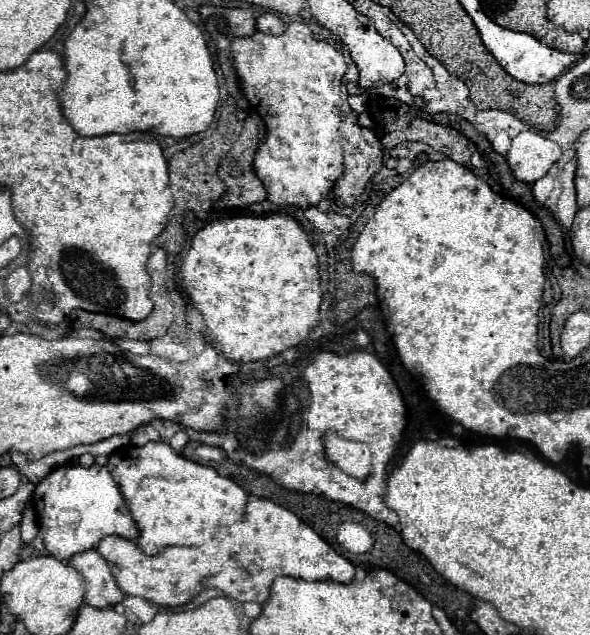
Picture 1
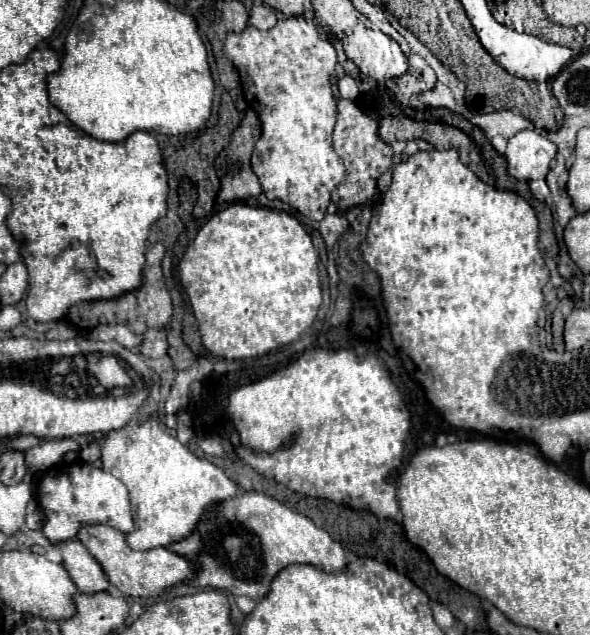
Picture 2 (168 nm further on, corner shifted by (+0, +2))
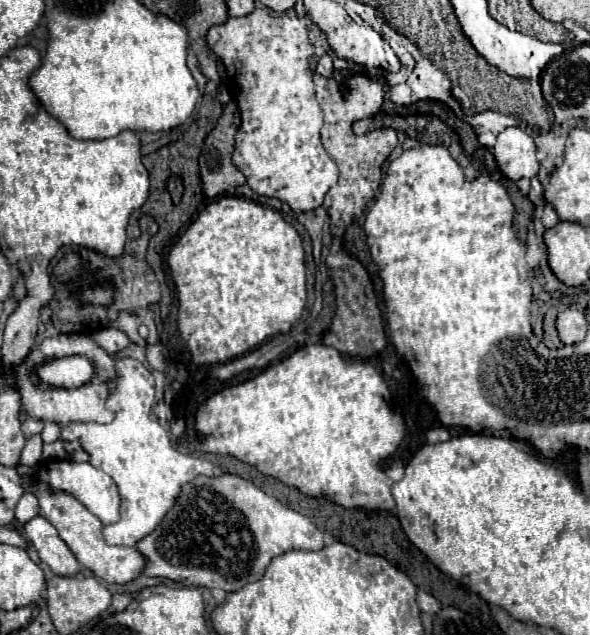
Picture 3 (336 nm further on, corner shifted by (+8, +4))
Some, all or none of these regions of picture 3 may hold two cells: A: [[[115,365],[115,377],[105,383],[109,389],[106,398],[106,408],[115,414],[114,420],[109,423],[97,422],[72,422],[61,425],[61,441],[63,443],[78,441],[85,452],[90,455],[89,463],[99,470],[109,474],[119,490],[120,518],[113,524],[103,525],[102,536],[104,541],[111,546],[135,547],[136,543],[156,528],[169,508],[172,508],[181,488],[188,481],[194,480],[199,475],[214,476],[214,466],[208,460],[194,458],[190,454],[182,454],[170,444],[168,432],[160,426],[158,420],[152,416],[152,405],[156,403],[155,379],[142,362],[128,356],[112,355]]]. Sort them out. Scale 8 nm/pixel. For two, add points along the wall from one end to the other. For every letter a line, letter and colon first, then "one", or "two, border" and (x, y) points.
A: one

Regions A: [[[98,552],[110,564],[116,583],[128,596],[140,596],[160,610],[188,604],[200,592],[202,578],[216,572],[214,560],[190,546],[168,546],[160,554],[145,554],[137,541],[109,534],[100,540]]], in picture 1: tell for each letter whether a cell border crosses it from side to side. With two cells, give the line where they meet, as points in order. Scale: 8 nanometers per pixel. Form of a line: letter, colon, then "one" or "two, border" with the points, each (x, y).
A: one

